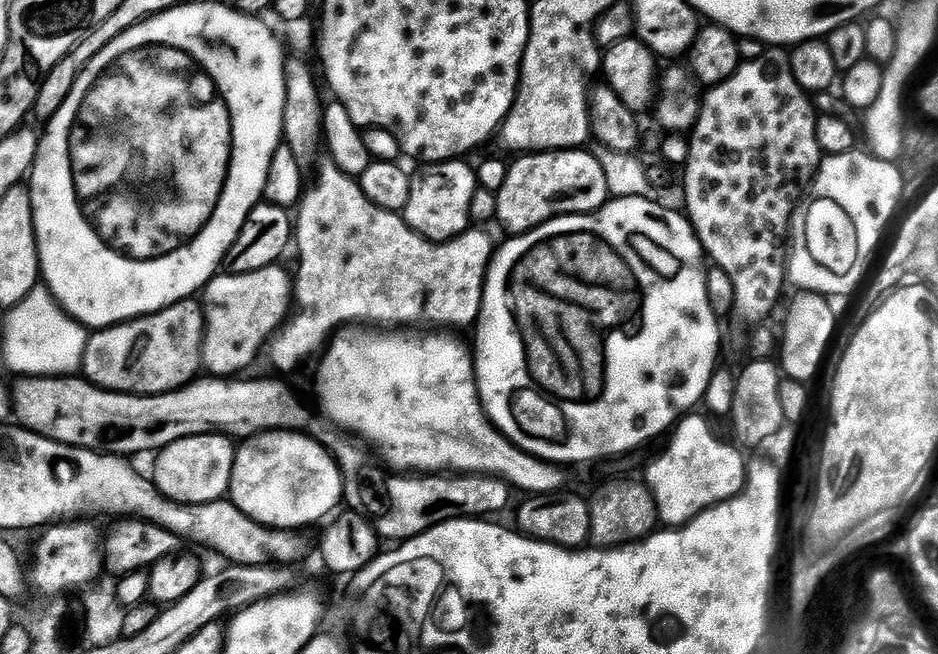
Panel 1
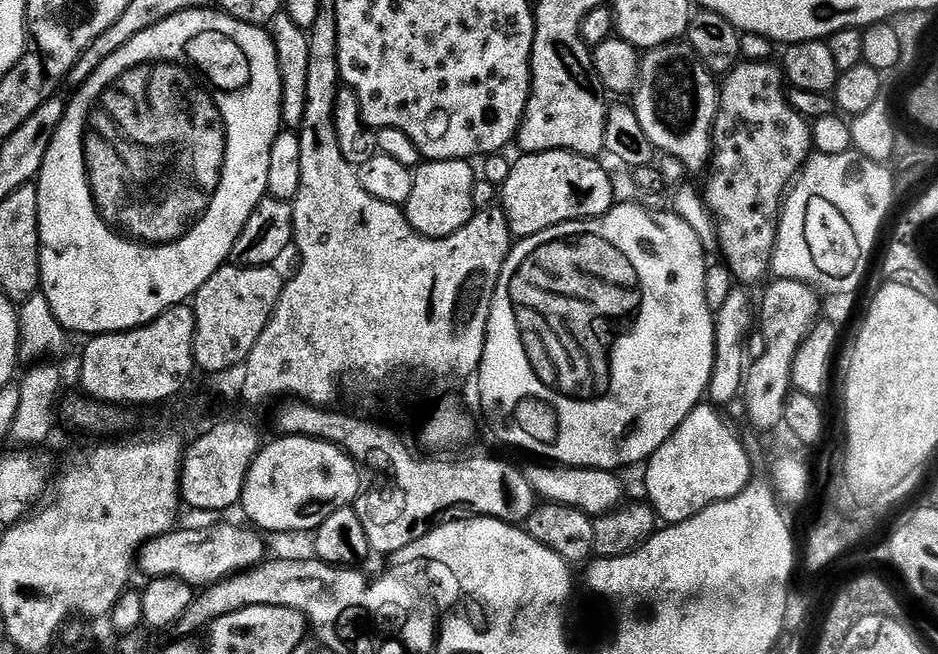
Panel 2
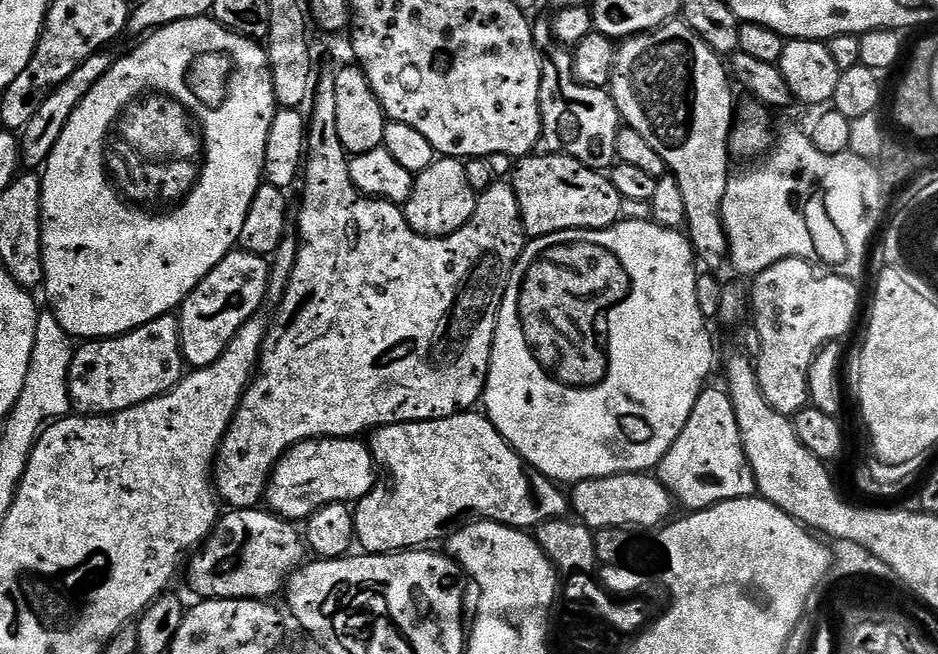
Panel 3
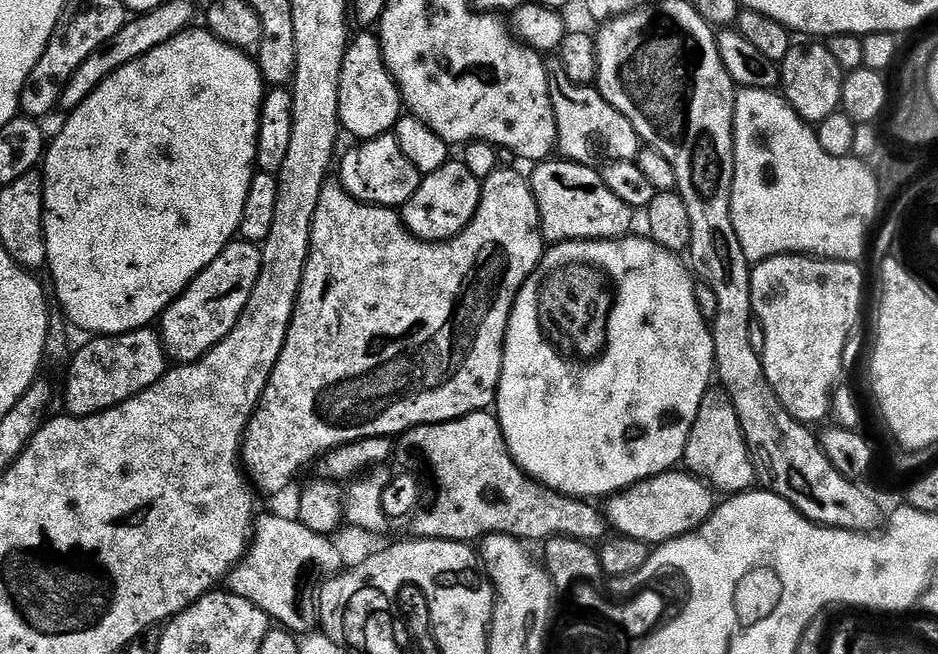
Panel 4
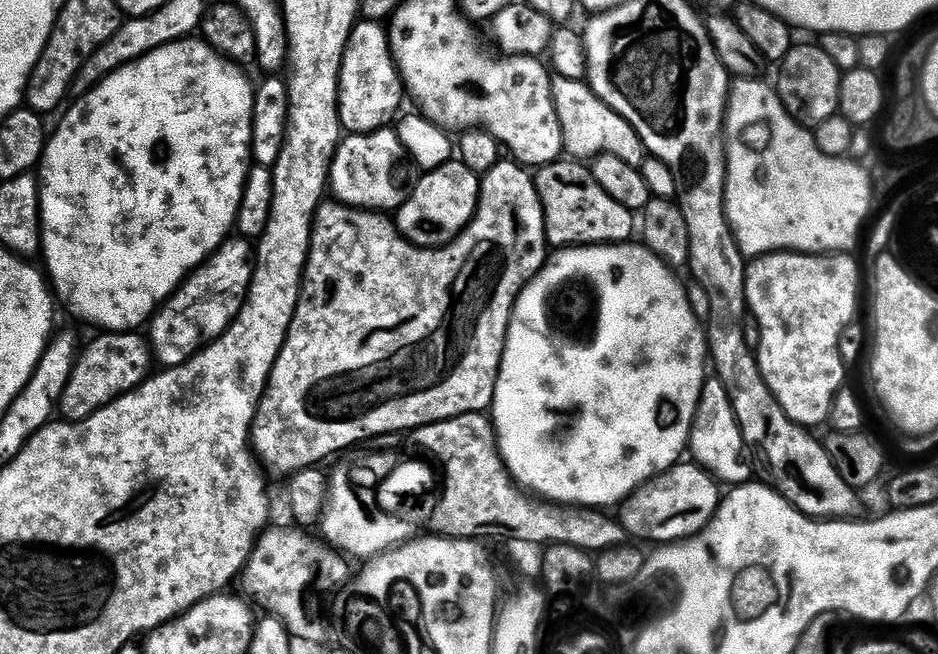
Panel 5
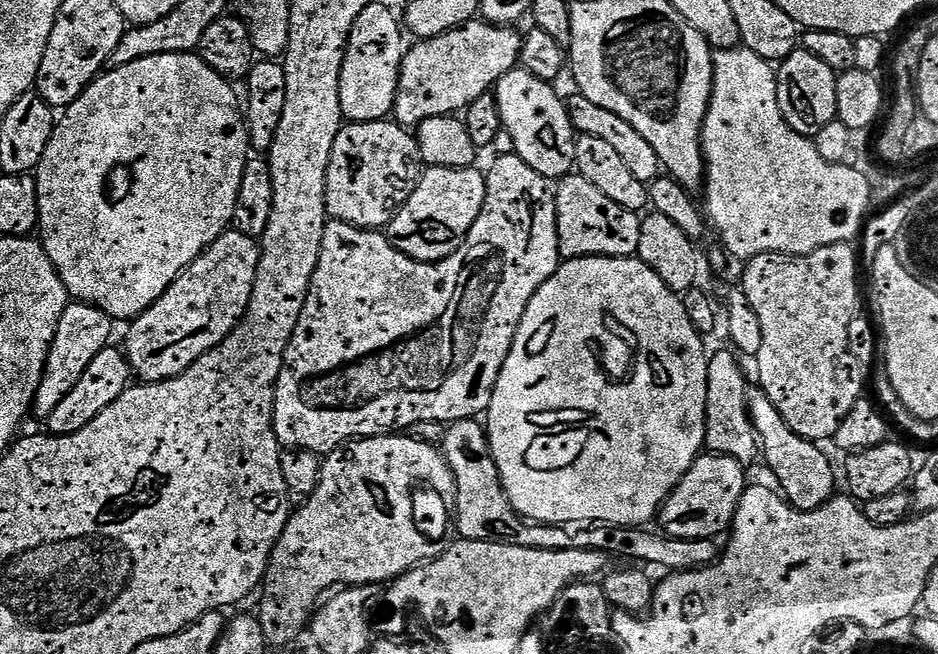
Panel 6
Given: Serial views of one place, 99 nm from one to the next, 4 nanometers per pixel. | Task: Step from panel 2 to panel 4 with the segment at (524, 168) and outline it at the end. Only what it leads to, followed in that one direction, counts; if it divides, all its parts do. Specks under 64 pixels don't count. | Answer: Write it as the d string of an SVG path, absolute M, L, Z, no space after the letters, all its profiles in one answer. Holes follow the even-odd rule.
M549 158L533 168L536 169L530 175L530 183L540 215L540 233L545 241L618 240L633 231L634 210L610 191L595 167Z

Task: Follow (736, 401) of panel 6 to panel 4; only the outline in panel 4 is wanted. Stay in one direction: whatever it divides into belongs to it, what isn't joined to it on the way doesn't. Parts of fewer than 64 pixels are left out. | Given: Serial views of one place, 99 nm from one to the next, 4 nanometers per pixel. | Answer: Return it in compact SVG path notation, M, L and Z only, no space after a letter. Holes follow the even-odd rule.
M710 390L702 398L698 418L686 442L682 464L691 475L699 476L717 493L739 494L749 491L757 483L756 467L753 466L752 458L748 454L748 444L744 441L738 414L727 392Z

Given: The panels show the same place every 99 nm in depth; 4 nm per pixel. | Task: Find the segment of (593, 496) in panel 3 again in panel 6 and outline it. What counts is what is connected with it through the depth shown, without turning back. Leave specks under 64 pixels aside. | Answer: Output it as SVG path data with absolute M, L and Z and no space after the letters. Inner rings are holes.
M702 454L678 482L658 513L658 524L667 535L683 540L711 540L719 532L727 533L746 487L745 465L729 456Z

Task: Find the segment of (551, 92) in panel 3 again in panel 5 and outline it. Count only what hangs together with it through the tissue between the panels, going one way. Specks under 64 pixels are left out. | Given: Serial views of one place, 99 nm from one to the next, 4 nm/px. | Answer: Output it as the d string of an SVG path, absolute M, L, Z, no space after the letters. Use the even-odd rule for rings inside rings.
M553 75L552 97L569 157L584 162L600 156L603 152L609 152L622 158L622 162L630 162L630 166L635 168L644 165L646 149L634 126L630 126L626 118L622 118L614 109L606 106L606 102L602 102L602 98L598 98L584 80L571 80Z

